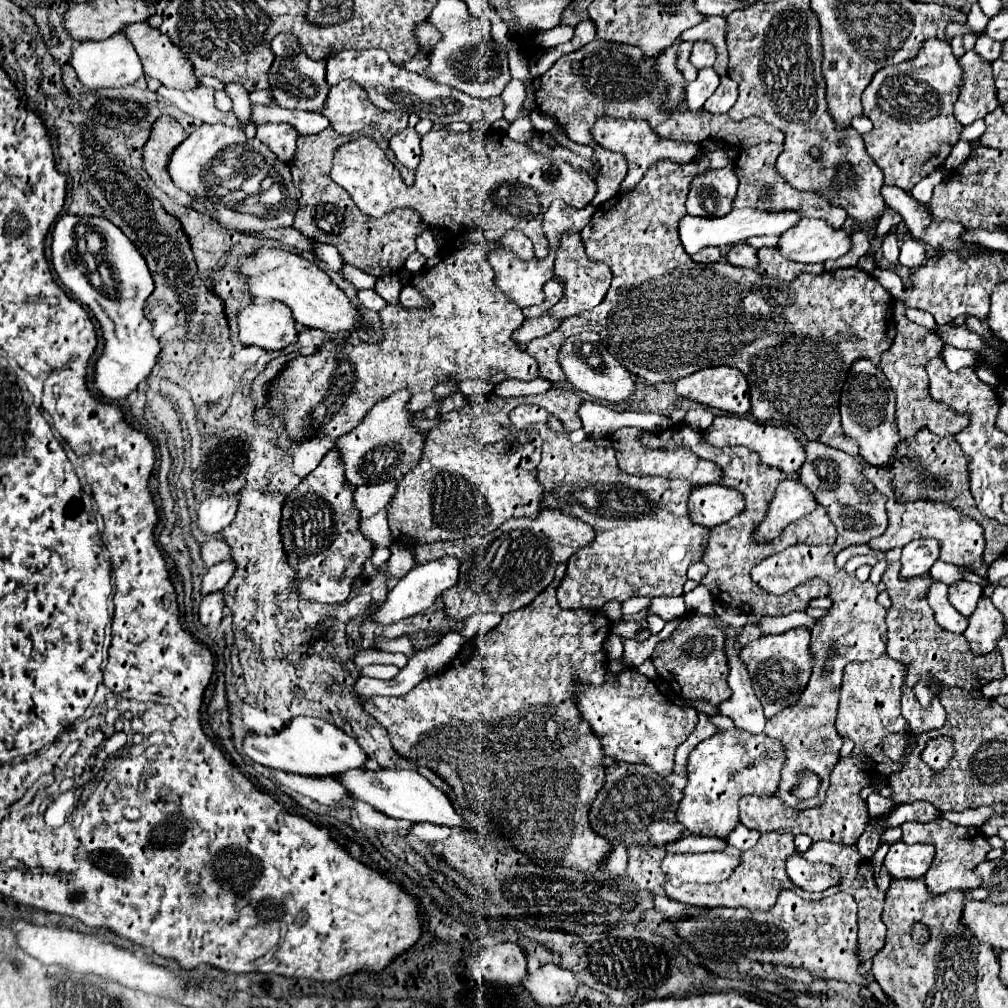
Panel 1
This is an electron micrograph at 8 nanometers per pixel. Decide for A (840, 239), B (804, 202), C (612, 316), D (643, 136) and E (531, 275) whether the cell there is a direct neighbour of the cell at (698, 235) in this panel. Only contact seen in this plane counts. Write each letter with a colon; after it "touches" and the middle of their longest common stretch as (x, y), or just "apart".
A: touches (789, 227)
B: touches (768, 211)
C: touches (678, 235)
D: apart
E: apart

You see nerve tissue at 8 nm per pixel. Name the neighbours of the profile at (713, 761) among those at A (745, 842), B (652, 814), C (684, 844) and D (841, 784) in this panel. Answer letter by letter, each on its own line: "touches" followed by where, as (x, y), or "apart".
A: touches (732, 831)
B: touches (677, 810)
C: touches (705, 835)
D: touches (748, 794)

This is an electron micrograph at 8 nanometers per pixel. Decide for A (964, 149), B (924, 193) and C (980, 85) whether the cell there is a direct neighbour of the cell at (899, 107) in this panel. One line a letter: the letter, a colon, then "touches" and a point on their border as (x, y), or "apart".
A: touches (949, 154)
B: touches (924, 177)
C: touches (958, 93)

